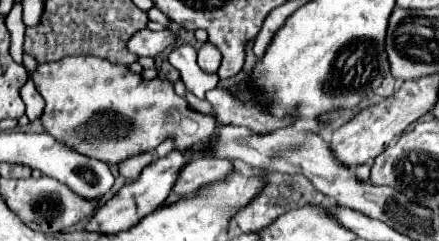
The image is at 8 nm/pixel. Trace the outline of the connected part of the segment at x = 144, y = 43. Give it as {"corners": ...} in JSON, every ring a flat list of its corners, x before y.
{"corners":[[141,29,139,33,133,33,131,39,127,41,127,51,137,57,155,57,173,41,175,41,175,35,167,29,159,31,159,33]]}

